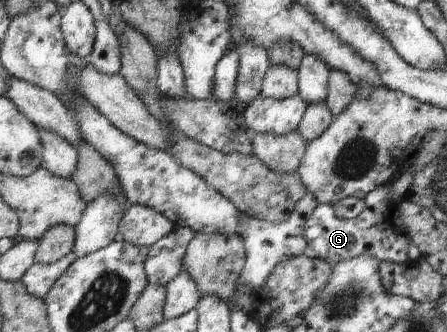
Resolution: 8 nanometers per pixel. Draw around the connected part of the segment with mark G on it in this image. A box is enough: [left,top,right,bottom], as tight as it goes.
[304,182,411,266]

